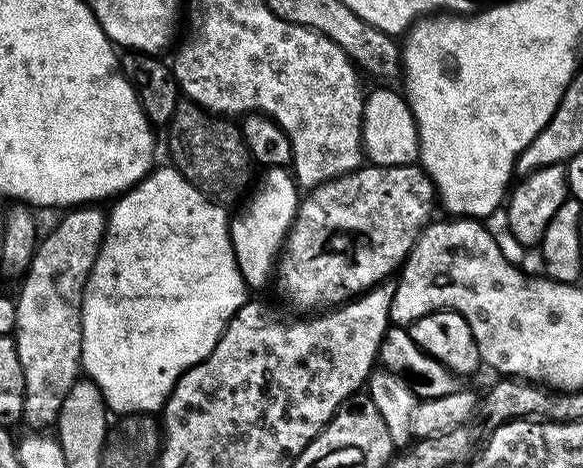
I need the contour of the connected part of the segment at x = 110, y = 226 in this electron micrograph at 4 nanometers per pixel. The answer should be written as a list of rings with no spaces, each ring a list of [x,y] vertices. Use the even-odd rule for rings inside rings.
[[[152,168],[147,176],[142,177],[137,184],[126,193],[122,194],[114,202],[115,205],[107,213],[107,230],[103,236],[103,242],[99,245],[99,254],[91,268],[91,274],[87,276],[87,286],[83,289],[83,338],[81,339],[81,351],[83,352],[82,372],[96,385],[103,396],[103,404],[112,414],[126,415],[129,413],[158,414],[171,388],[177,383],[177,379],[187,369],[191,369],[198,361],[203,361],[213,351],[217,339],[225,331],[225,327],[239,308],[249,299],[249,287],[239,270],[239,264],[233,251],[231,242],[231,222],[229,213],[222,209],[218,200],[212,199],[199,188],[186,181],[179,174],[178,169]]]

